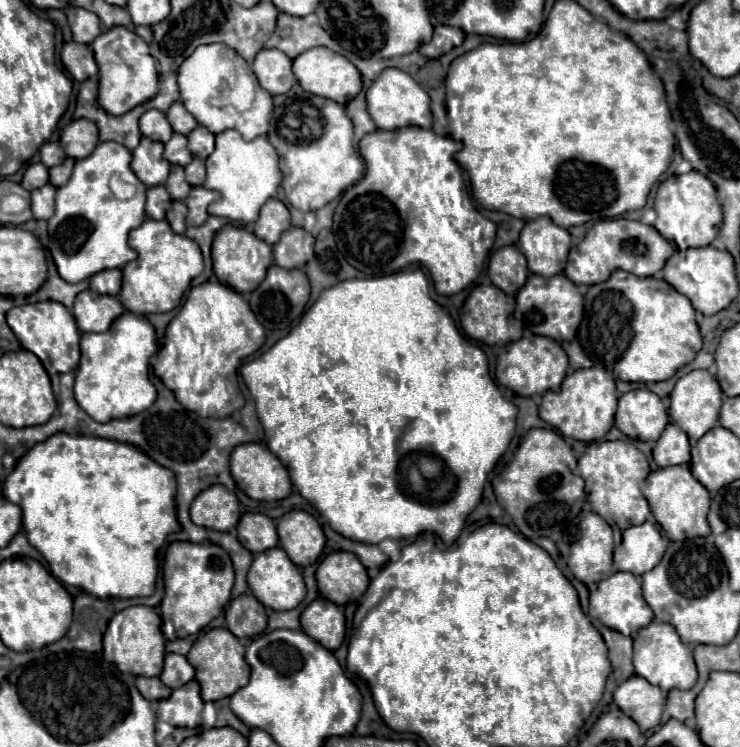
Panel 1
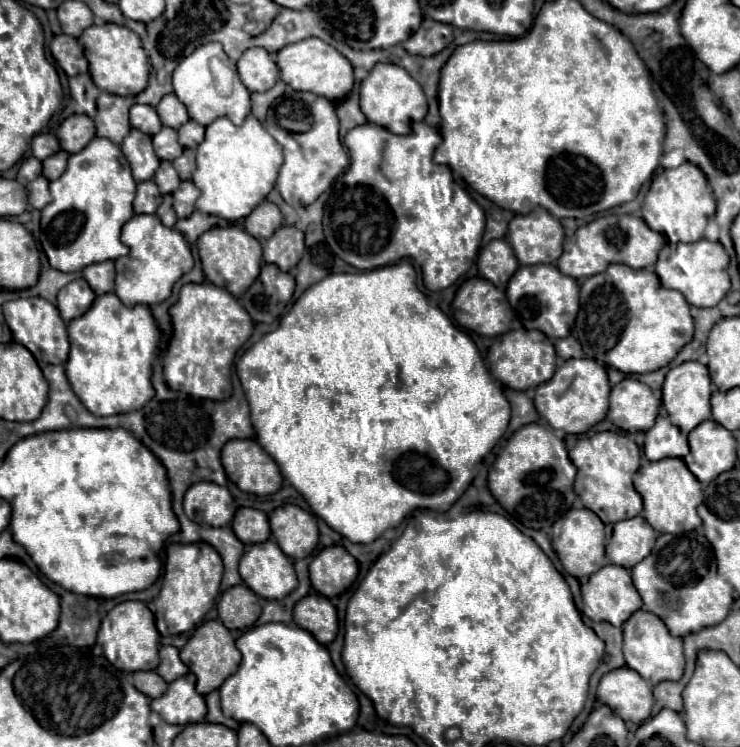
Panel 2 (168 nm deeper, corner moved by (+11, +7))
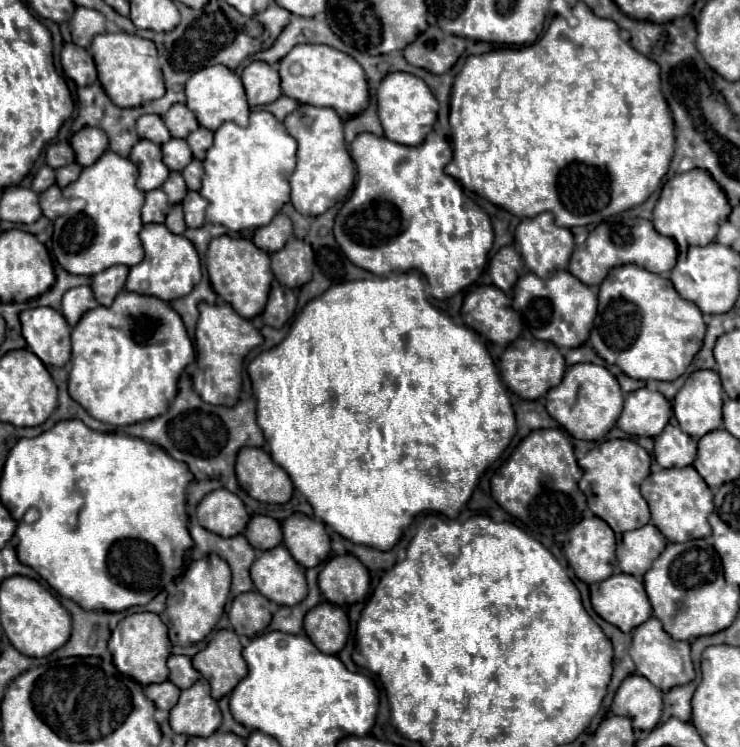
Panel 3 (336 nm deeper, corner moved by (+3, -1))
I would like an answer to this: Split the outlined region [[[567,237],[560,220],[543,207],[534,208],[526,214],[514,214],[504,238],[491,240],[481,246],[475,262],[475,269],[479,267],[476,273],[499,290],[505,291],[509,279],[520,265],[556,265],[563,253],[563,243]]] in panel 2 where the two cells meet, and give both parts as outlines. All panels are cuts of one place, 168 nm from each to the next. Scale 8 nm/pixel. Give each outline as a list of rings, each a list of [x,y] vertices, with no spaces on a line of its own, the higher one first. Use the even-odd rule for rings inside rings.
[[[543,207],[534,208],[526,214],[514,214],[505,236],[520,265],[556,265],[563,253],[563,243],[567,237],[560,220]]]
[[[505,237],[491,240],[481,246],[475,262],[475,269],[479,267],[479,271],[476,271],[477,275],[504,291],[519,266],[513,248]]]

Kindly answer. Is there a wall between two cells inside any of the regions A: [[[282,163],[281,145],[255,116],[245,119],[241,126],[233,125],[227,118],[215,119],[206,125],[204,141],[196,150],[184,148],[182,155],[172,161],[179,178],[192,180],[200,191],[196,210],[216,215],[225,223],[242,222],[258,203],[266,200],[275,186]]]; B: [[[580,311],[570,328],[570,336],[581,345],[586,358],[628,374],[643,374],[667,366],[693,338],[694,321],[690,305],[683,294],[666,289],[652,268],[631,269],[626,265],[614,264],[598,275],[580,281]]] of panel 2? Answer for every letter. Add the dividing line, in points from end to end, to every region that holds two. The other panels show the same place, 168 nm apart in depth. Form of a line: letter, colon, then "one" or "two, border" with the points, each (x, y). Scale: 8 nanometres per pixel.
A: two, border (195, 150), (195, 168), (191, 176), (192, 179)
B: one

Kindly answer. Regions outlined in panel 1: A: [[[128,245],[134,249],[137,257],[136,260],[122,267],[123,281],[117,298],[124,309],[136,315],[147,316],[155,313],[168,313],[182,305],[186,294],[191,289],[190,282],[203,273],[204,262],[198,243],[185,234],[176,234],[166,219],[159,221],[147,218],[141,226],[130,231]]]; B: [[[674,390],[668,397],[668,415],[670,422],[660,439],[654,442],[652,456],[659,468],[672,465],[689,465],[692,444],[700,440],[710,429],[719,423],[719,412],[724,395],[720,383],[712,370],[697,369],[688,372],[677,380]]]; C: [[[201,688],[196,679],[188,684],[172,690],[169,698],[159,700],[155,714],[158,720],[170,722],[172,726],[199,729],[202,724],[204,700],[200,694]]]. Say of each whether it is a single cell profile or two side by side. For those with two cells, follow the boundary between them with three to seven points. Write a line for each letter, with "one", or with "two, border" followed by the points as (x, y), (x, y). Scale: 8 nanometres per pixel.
A: one
B: two, border (670, 422), (674, 422), (692, 443)
C: one

